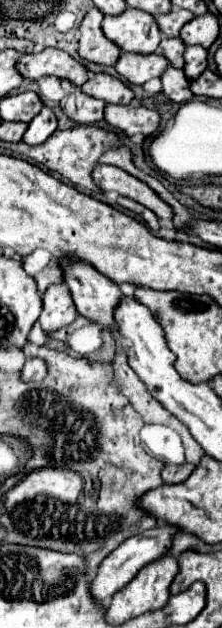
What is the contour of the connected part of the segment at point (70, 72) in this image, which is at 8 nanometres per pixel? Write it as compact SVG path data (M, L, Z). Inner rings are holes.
M45 47L41 53L21 55L17 65L19 73L23 73L23 77L27 79L55 75L61 79L69 79L77 87L81 87L89 79L89 69L83 63L75 61L69 53L55 47Z

